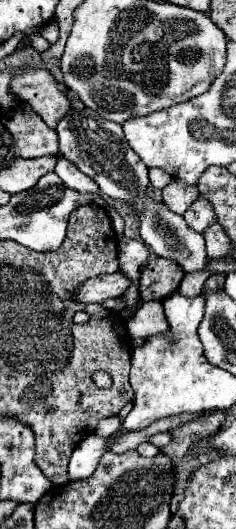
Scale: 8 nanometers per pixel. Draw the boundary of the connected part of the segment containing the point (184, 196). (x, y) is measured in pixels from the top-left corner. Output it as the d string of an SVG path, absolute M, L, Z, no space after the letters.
M174 178L164 190L162 190L162 198L168 204L168 208L177 214L184 214L186 208L198 198L198 188Z

